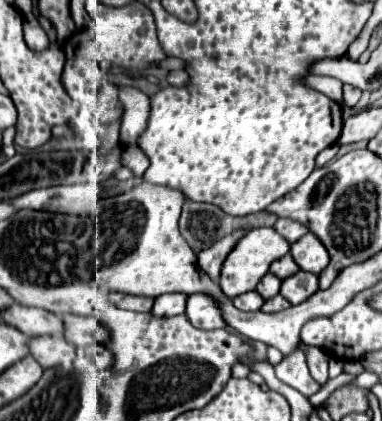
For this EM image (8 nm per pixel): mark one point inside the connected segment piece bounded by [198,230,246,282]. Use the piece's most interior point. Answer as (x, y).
(210, 260)

